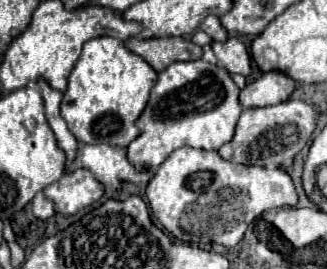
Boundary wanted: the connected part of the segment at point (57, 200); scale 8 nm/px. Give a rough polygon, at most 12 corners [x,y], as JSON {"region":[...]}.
{"region":[[89,171],[65,173],[45,189],[57,213],[75,215],[99,201],[103,187]]}

